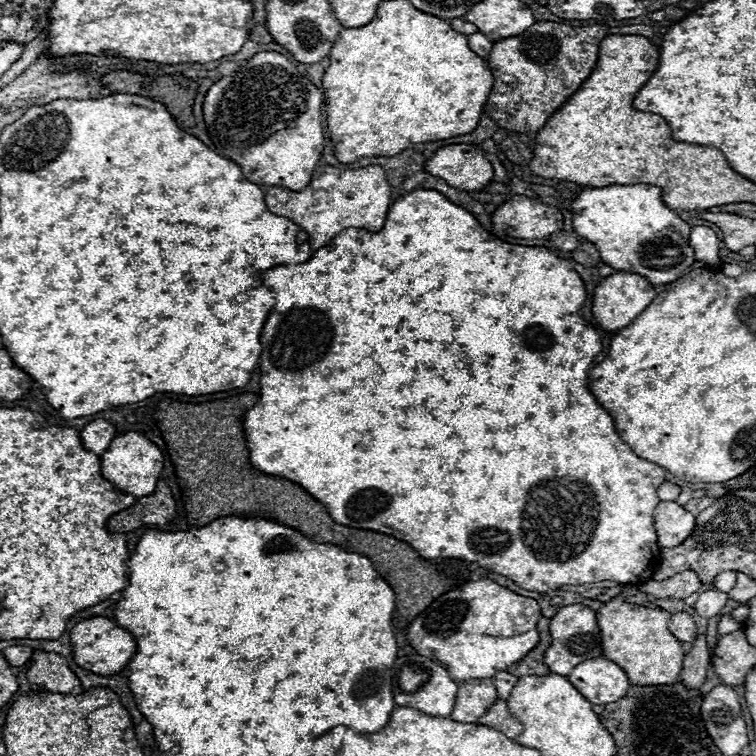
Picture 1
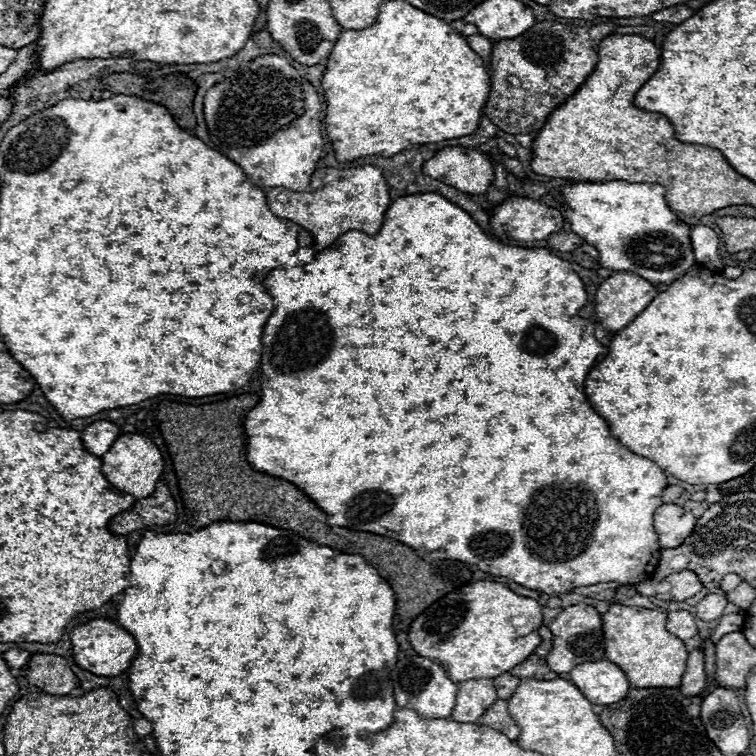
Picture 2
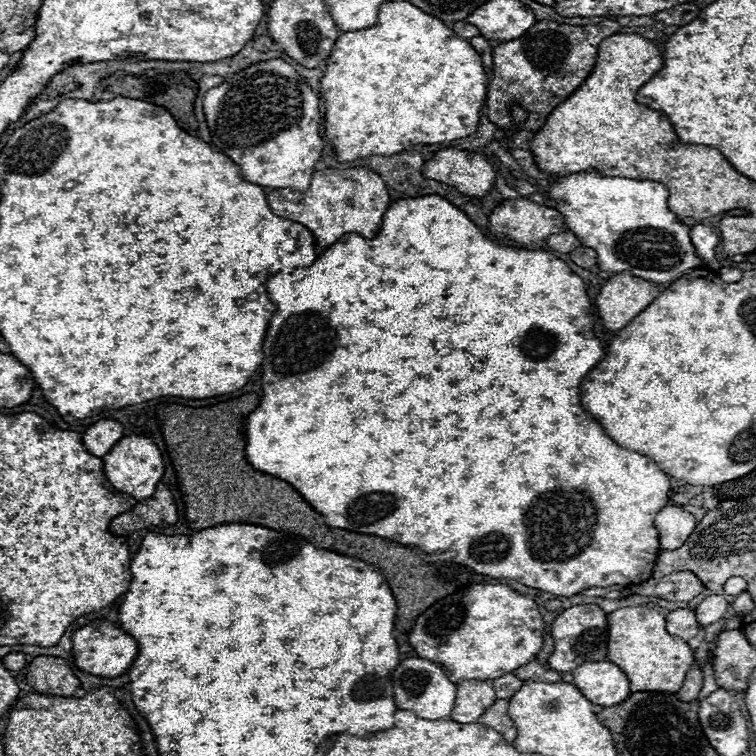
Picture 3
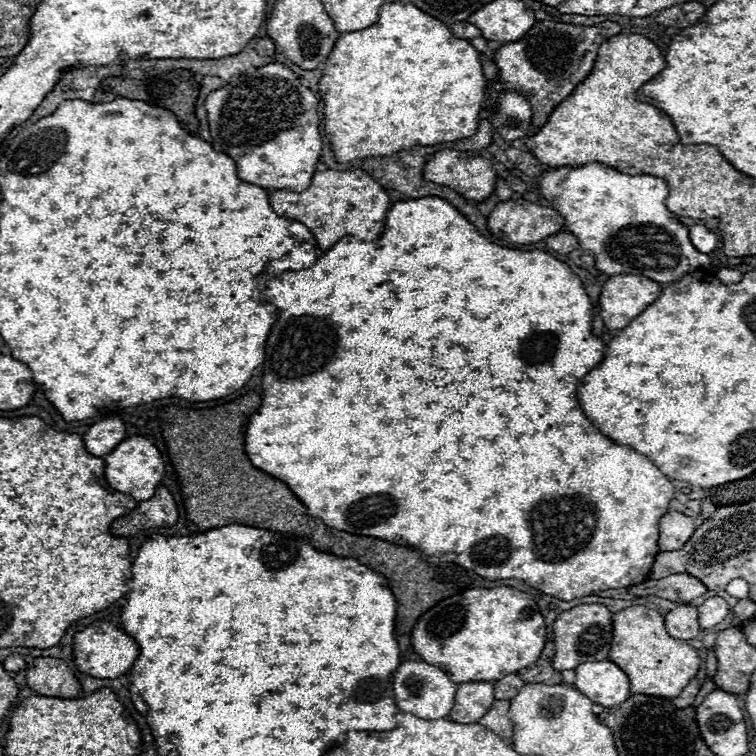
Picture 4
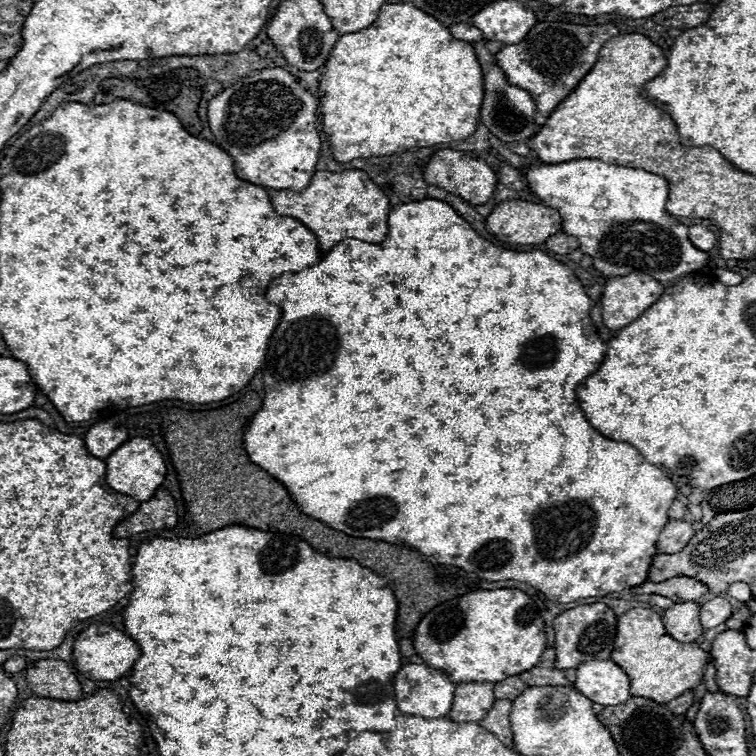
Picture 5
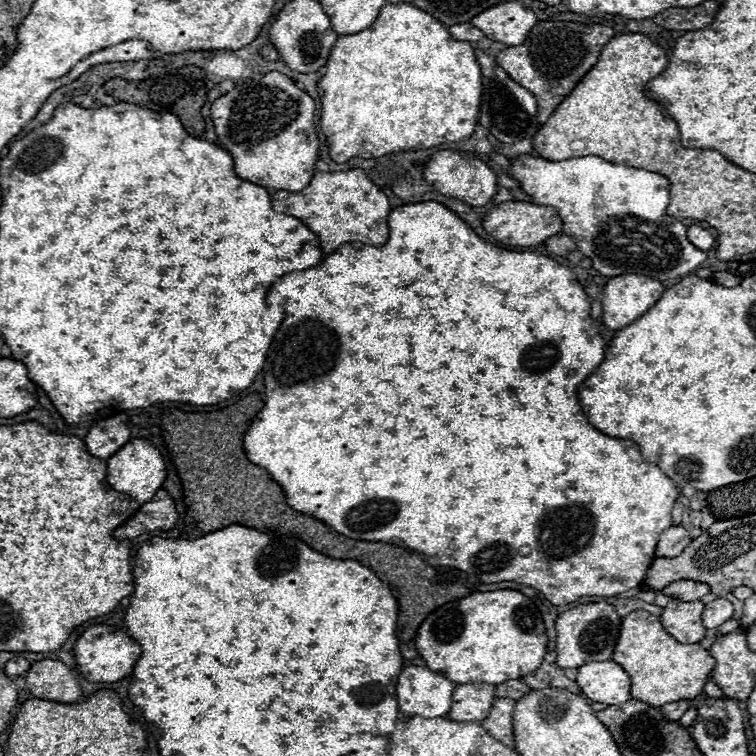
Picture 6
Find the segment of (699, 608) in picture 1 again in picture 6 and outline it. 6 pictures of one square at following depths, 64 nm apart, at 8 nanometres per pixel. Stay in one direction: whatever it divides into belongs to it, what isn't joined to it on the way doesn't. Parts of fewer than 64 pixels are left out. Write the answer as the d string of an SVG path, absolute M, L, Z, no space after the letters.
M718 598L714 602L708 602L706 608L704 608L704 614L702 614L702 624L704 628L718 628L720 624L724 624L726 620L730 620L734 616L734 608L732 608L732 602L724 600L724 598Z

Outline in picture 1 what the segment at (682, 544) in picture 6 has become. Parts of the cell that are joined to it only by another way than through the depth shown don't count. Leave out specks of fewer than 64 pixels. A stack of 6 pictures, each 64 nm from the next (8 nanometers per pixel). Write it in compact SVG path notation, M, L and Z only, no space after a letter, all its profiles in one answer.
M660 502L654 510L654 526L658 534L658 546L674 548L684 542L694 530L696 518L676 502Z

